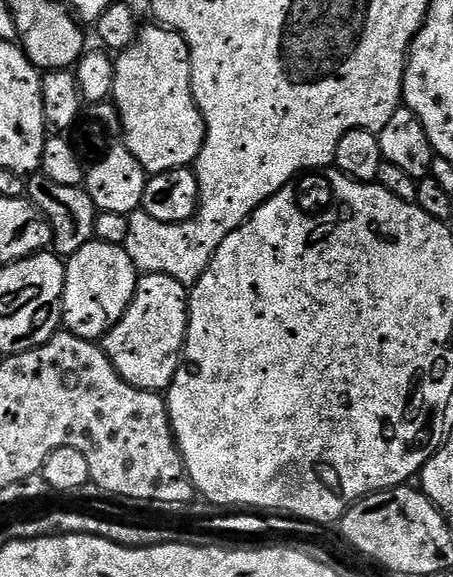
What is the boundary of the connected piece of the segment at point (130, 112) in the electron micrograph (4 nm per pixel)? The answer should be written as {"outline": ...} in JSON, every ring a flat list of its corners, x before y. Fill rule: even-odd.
{"outline":[[159,24,151,25,137,33,136,41,131,46,119,51,115,59,116,75,111,96,120,113,123,145,128,147,128,151,138,160,138,164,142,164,144,173,149,176,191,167,202,152,206,136,204,118,192,95,190,48,176,30]]}

